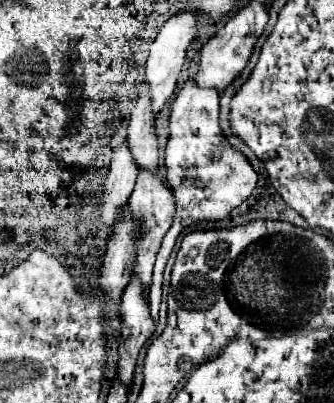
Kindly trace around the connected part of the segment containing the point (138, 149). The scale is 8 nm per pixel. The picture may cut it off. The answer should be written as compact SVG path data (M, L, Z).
M143 83L139 87L137 105L131 111L127 139L131 143L131 151L135 155L137 165L141 169L145 167L151 171L157 171L159 165L159 139L155 133L155 121L157 121L157 113L151 107L149 85Z

